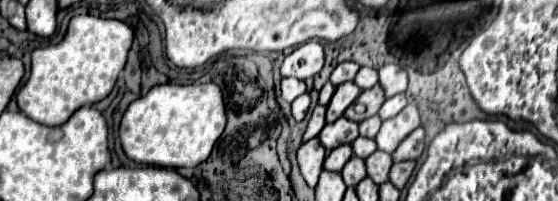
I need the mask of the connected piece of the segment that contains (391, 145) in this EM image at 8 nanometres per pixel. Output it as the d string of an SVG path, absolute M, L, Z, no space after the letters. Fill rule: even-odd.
M407 104L395 118L389 118L381 124L381 130L379 134L375 136L375 142L377 142L377 148L383 150L383 152L393 152L399 142L411 134L417 126L419 126L419 112L417 112L417 106L413 104Z

